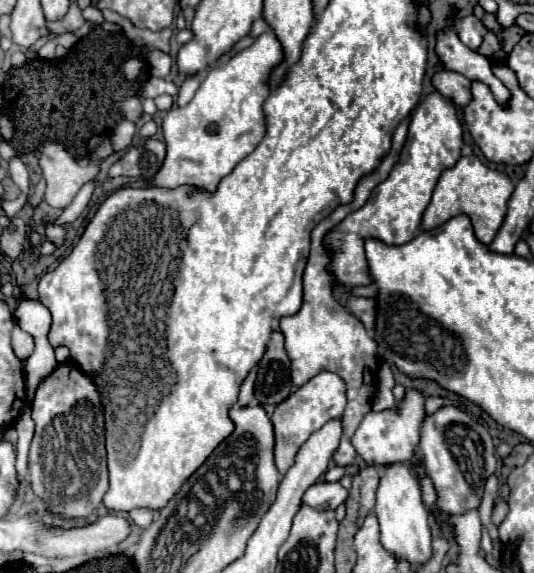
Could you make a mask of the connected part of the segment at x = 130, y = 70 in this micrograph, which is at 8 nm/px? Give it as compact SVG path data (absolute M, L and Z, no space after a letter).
M129 57L127 61L123 61L123 75L127 77L127 79L135 79L135 77L139 77L139 73L143 71L143 57Z

